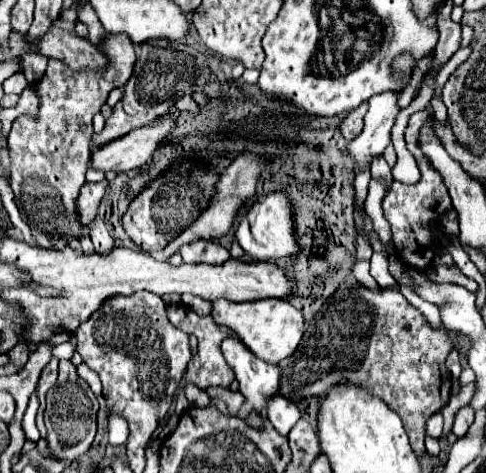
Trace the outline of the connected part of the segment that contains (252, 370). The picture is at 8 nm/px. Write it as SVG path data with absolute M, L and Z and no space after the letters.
M231 332L231 336L227 336L221 344L223 356L227 360L227 364L233 368L235 378L239 380L239 390L245 396L245 404L239 410L239 418L243 418L245 422L253 424L253 426L261 426L261 420L267 418L265 412L265 400L267 396L277 394L277 384L279 384L279 366L275 364L267 364L263 360L259 360L253 352L249 352L249 348L243 344L243 340L237 336L237 332Z

